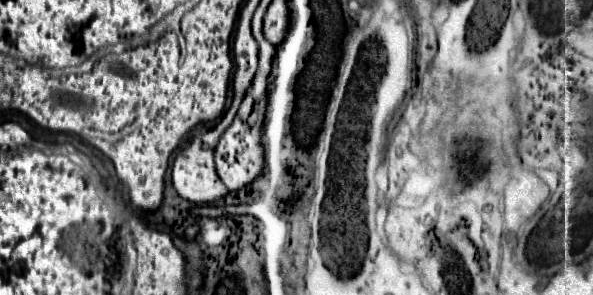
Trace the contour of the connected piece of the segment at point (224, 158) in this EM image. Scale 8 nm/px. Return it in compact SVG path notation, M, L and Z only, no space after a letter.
M260 23L252 25L252 35L258 43L258 71L256 71L250 87L246 89L246 95L240 103L240 109L238 109L234 121L224 131L224 135L220 137L216 149L214 149L216 173L230 191L238 191L244 185L252 183L262 173L262 161L264 161L262 147L260 147L260 131L262 131L262 121L264 121L264 111L266 111L266 81L270 75L270 65L272 65L272 57L274 57L276 47L270 45L268 41L264 41Z

